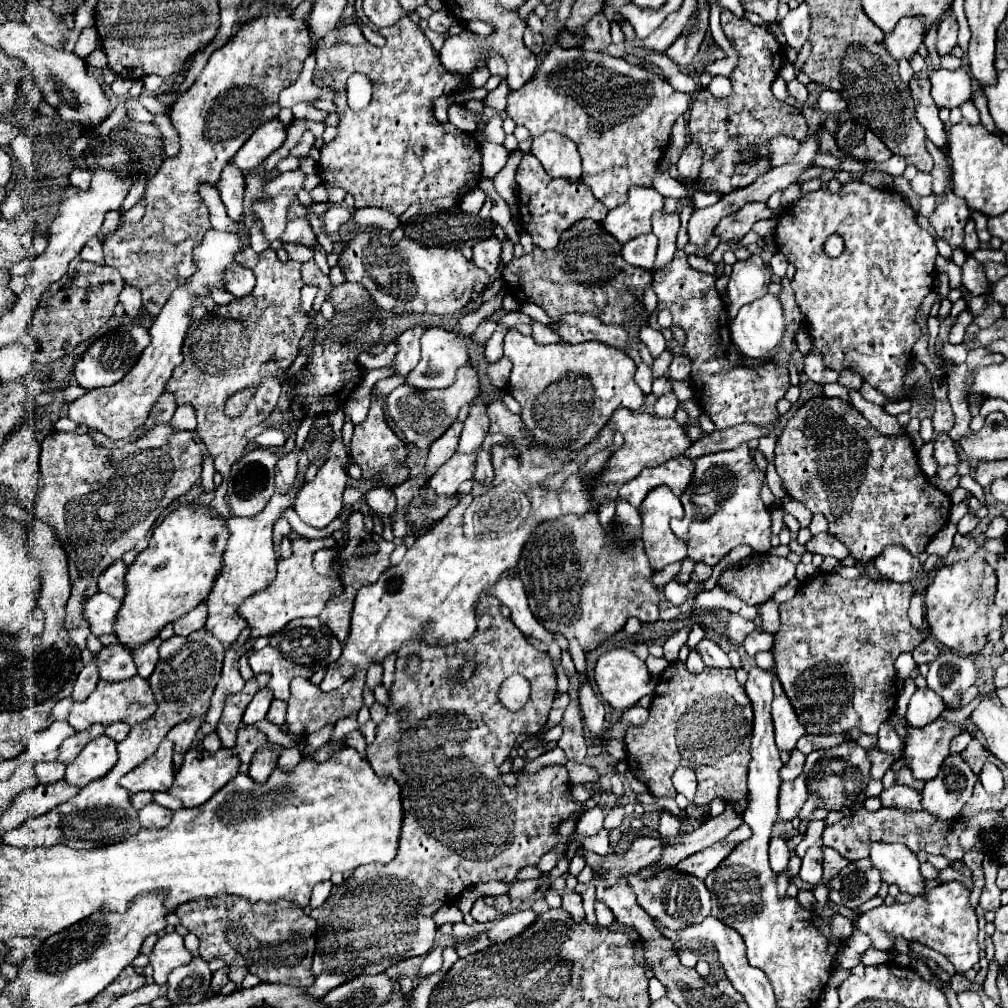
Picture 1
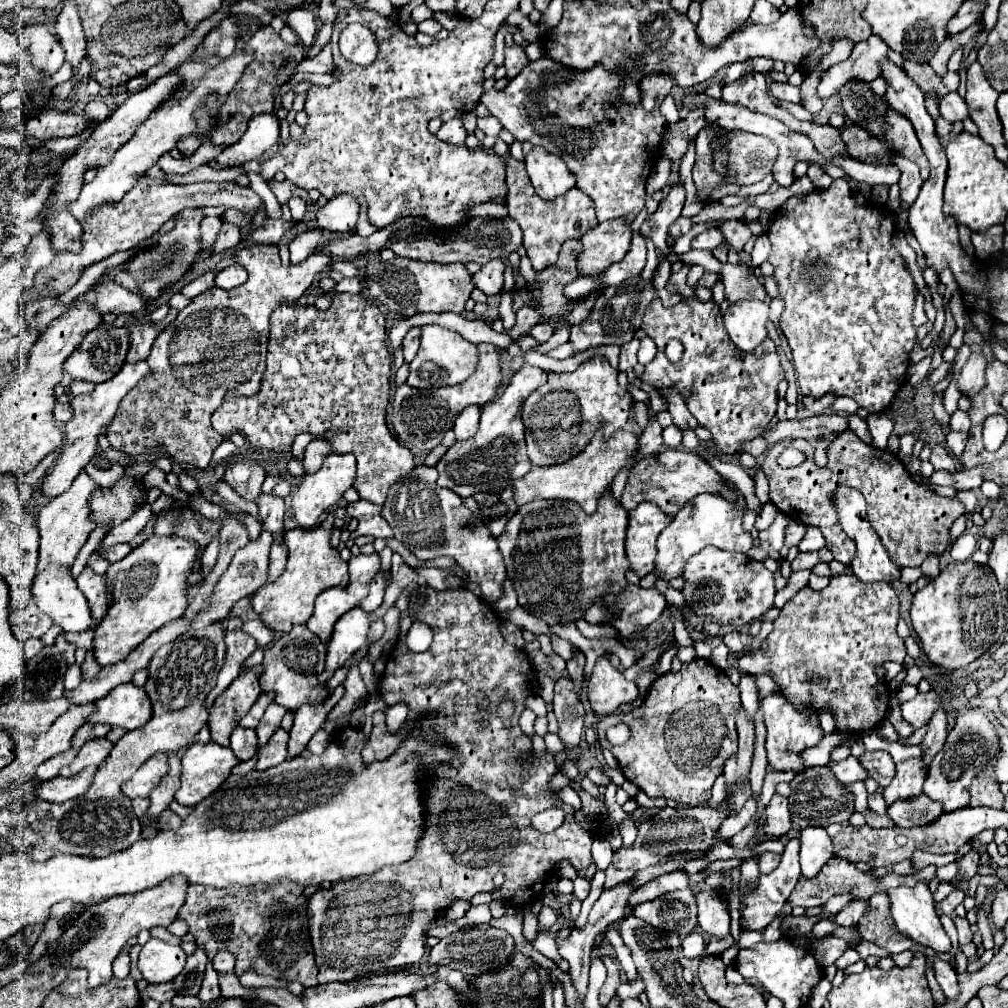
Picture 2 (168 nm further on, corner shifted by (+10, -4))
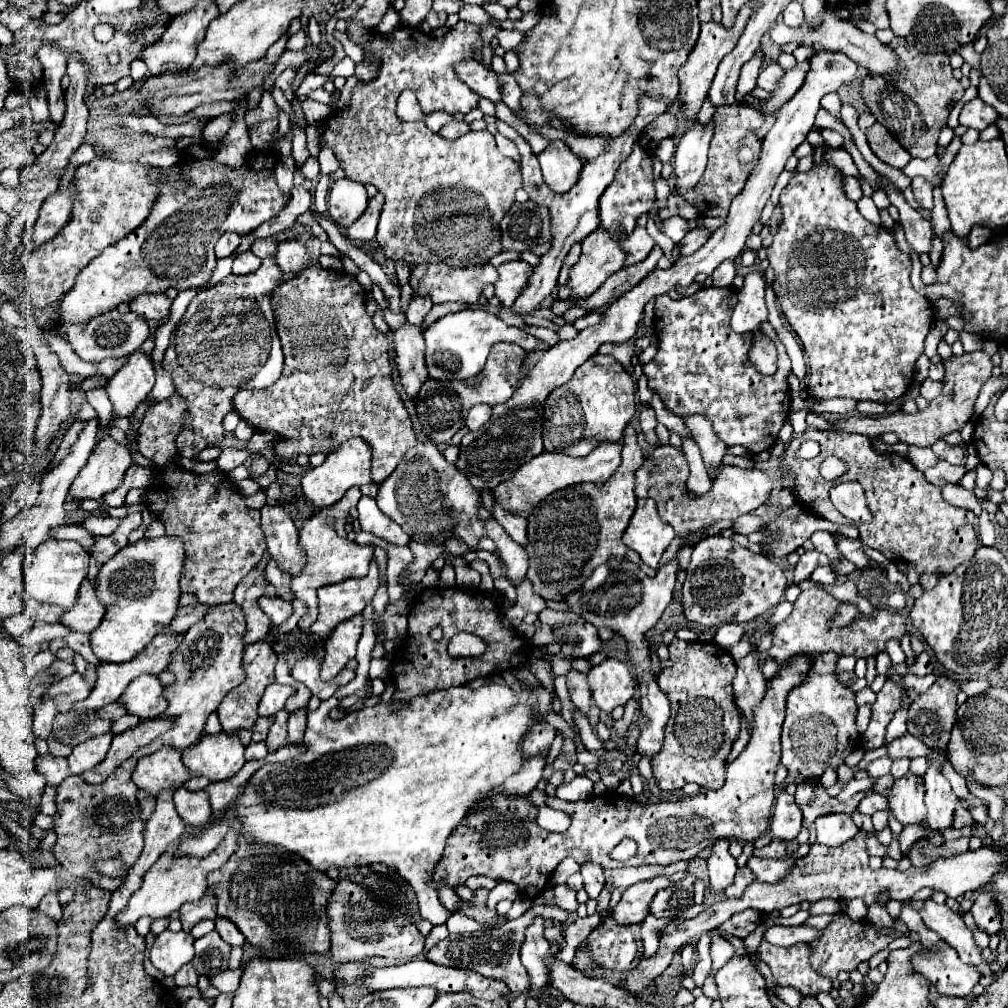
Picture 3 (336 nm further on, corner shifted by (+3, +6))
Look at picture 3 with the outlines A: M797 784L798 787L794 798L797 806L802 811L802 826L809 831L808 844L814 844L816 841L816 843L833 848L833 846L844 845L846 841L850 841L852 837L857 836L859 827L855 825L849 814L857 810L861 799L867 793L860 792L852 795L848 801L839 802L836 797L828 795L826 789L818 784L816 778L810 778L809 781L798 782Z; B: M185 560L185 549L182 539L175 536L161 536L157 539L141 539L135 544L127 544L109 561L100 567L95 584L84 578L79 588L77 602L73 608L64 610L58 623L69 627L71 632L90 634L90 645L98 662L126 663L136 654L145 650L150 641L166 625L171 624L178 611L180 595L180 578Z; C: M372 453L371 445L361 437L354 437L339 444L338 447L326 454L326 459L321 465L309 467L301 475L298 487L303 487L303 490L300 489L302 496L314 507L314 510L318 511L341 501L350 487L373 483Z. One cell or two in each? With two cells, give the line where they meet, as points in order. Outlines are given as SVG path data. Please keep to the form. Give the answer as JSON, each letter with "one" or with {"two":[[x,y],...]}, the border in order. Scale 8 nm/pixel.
{"A":{"two":[[848,814],[845,812],[822,814],[813,823],[815,840]]},"B":{"two":[[94,584],[94,591],[105,612],[100,623],[89,633]]},"C":"one"}

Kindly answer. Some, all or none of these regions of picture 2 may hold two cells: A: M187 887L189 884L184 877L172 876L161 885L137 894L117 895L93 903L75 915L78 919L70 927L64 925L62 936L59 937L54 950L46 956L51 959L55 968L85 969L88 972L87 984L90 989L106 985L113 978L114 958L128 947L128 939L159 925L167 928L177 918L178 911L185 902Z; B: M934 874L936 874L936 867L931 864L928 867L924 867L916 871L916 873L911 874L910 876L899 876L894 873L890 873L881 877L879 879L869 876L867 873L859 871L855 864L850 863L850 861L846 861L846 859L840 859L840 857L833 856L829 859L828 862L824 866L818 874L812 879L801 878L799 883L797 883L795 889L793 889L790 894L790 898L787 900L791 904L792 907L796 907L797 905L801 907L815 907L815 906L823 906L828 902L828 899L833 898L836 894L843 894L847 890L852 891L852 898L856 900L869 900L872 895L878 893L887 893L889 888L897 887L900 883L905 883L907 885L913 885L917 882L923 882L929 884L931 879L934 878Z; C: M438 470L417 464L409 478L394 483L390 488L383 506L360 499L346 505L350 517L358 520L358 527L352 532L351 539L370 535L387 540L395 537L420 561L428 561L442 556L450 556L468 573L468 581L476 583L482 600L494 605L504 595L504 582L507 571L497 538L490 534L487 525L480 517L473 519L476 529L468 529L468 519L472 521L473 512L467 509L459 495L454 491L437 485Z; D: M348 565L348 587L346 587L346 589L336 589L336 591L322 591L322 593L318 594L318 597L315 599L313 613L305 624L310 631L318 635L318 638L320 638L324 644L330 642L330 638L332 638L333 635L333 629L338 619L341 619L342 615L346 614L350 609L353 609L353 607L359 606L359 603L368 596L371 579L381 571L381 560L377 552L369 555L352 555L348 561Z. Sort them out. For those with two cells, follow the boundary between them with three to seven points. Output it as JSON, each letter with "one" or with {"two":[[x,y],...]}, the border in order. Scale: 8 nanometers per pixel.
{"A":"one","B":"one","C":{"two":[[383,506],[381,515],[392,530],[393,536]]},"D":"one"}

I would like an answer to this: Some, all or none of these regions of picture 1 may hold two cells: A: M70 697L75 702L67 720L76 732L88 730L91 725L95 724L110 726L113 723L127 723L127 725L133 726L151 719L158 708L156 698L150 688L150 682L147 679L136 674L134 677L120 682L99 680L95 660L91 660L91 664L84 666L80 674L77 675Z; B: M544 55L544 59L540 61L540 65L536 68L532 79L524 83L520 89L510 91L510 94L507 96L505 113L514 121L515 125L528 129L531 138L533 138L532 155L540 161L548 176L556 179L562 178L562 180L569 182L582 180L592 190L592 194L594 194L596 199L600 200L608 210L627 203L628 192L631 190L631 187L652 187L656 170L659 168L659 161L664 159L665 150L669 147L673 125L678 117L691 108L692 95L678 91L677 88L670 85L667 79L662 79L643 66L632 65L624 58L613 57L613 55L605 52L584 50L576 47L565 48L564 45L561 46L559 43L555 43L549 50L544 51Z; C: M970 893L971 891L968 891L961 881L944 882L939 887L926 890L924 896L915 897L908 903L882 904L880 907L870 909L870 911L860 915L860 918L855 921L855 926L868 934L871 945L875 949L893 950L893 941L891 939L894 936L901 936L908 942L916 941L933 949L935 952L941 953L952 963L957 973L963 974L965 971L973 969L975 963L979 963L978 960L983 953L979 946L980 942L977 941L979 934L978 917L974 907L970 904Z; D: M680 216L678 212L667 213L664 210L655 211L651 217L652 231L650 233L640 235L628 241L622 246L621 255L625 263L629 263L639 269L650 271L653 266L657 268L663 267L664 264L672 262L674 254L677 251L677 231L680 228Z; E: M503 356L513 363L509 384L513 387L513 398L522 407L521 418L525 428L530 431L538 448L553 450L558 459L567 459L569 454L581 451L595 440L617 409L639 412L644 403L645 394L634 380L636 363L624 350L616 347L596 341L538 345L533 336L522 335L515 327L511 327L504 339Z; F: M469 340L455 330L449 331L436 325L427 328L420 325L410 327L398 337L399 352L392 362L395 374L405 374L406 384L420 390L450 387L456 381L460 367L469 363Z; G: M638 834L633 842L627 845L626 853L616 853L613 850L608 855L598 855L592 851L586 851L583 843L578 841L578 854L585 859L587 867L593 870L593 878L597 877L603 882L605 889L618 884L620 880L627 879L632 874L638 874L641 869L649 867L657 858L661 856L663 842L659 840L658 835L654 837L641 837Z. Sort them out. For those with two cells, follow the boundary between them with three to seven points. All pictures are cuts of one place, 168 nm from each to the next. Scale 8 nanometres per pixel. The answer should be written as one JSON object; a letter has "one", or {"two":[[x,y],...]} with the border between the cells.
{"A":{"two":[[99,680],[88,696],[80,702],[75,702]]},"B":{"two":[[533,138],[547,130],[556,130],[567,137],[576,146],[580,158],[581,179]]},"C":"one","D":{"two":[[650,232],[658,240],[654,260],[655,265]]},"E":"one","F":{"two":[[425,328],[419,338],[420,358],[417,364],[405,374]]},"G":"one"}

